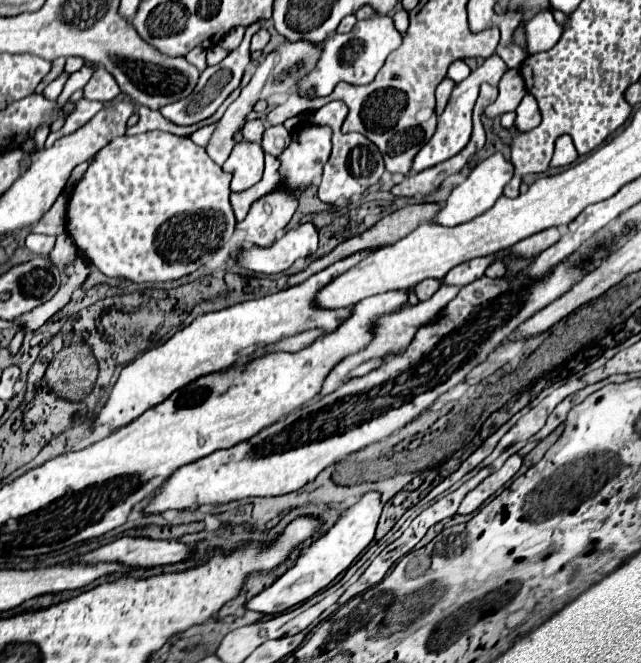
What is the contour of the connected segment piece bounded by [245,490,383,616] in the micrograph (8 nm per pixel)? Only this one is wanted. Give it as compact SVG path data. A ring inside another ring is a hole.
M371 490L371 492L363 494L353 506L349 506L341 512L339 520L325 534L321 534L317 540L313 540L311 546L305 546L301 550L297 562L283 576L279 576L271 586L267 586L259 594L255 594L245 604L245 608L253 610L253 612L267 614L267 616L275 616L275 614L281 614L281 612L297 606L297 604L303 604L313 594L327 588L371 544L379 516L381 516L381 508L383 508L383 504L381 504L379 492Z

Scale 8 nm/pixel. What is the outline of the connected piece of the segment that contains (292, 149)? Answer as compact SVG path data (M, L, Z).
M299 126L293 132L291 146L279 156L279 172L285 176L287 186L309 186L321 176L323 164L331 154L331 128L329 126Z

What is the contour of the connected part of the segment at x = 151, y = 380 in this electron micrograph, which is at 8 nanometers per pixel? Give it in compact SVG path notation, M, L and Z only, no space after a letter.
M357 252L349 256L347 260L339 260L331 264L329 268L309 276L305 282L269 294L259 300L249 300L241 302L235 306L229 306L219 312L203 314L195 318L189 326L179 330L175 336L171 336L167 342L143 352L135 360L131 360L123 370L121 376L117 378L109 400L103 404L103 408L97 412L93 418L91 428L99 428L109 424L111 430L123 428L131 424L131 420L139 418L147 408L153 408L155 404L161 404L167 400L175 390L191 384L193 380L221 372L231 368L233 364L239 362L239 358L251 356L255 350L261 350L273 342L279 342L287 336L311 330L311 328L325 328L325 330L335 330L341 322L345 322L351 316L352 310L341 308L341 310L321 310L313 304L315 294L332 282L337 276L347 272L351 266L359 264L367 254L371 252Z

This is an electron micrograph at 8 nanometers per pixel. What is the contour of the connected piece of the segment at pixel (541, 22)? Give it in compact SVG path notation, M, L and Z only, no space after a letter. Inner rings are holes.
M543 10L543 12L535 14L525 24L527 52L537 54L541 50L549 50L559 40L561 34L563 34L563 28L553 20L551 10Z

